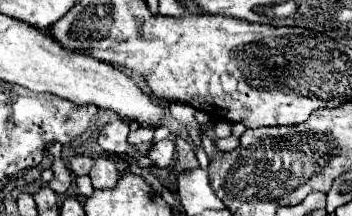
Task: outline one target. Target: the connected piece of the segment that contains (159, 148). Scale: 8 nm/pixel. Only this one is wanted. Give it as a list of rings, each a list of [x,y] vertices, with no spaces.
[[[174,134],[168,140],[162,140],[162,142],[154,144],[152,150],[146,156],[152,160],[154,168],[166,168],[166,166],[170,166],[172,158],[174,158]]]

